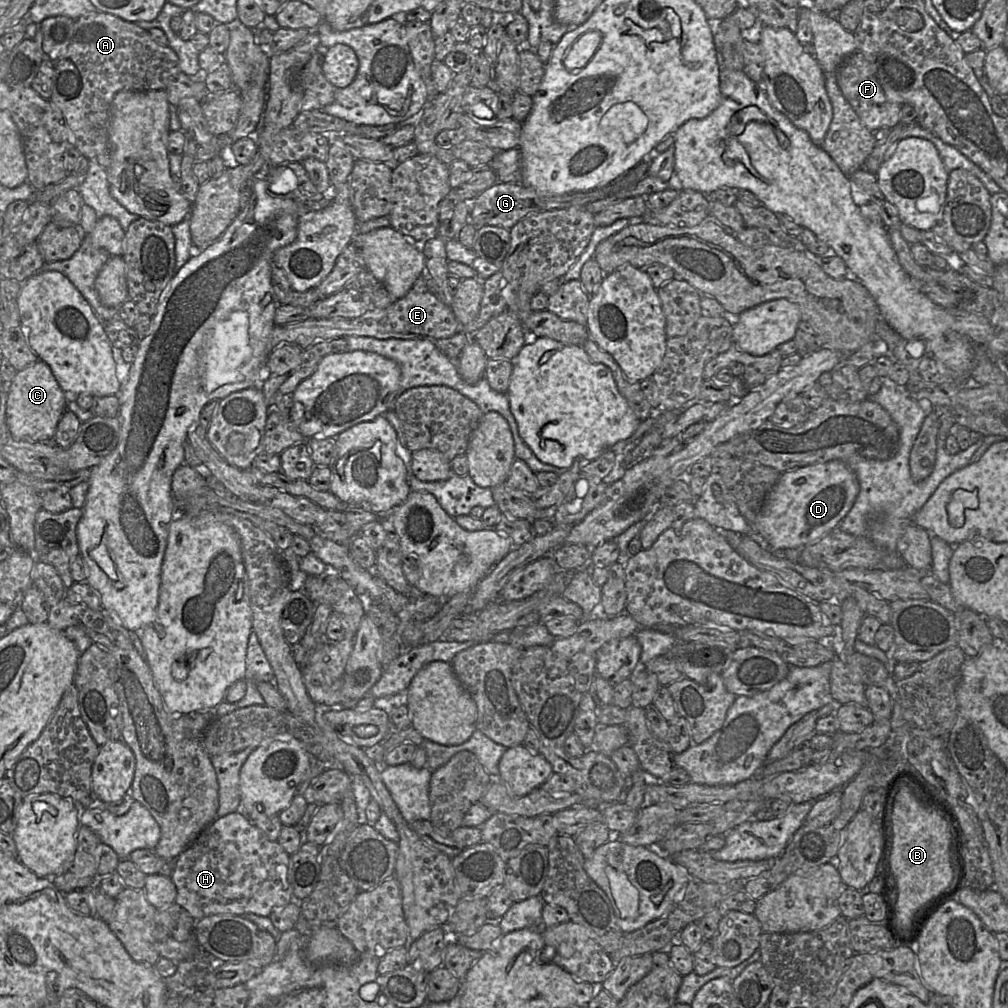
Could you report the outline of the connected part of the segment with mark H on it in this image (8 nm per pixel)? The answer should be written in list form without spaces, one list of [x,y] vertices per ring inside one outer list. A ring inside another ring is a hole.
[[[236,811],[222,817],[216,817],[216,819],[202,831],[196,840],[177,857],[176,867],[171,876],[177,889],[175,902],[187,910],[196,921],[203,917],[216,914],[242,915],[245,913],[254,913],[259,916],[267,917],[273,910],[287,905],[294,899],[293,889],[288,881],[289,862],[290,855],[283,847],[277,841],[270,841],[265,834],[247,818],[243,811]]]

